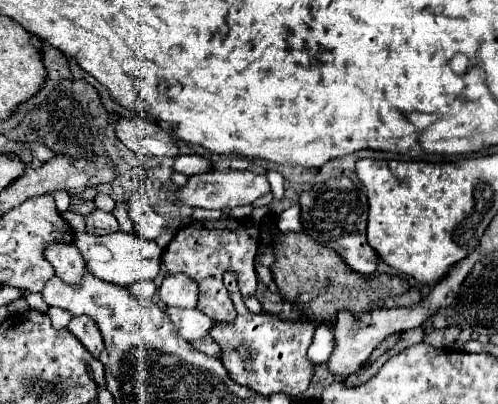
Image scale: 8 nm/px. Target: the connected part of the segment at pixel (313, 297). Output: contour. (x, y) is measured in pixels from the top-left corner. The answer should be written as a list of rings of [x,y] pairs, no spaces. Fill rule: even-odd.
[[[304,233],[276,235],[270,241],[270,245],[274,249],[274,263],[270,271],[282,297],[302,305],[304,315],[316,325],[320,321],[328,321],[334,325],[338,309],[348,309],[352,313],[358,313],[358,311],[384,307],[392,297],[404,295],[410,289],[410,285],[396,275],[364,277],[352,273],[346,265],[342,265],[344,261],[334,251],[324,249],[320,243],[312,241]]]

